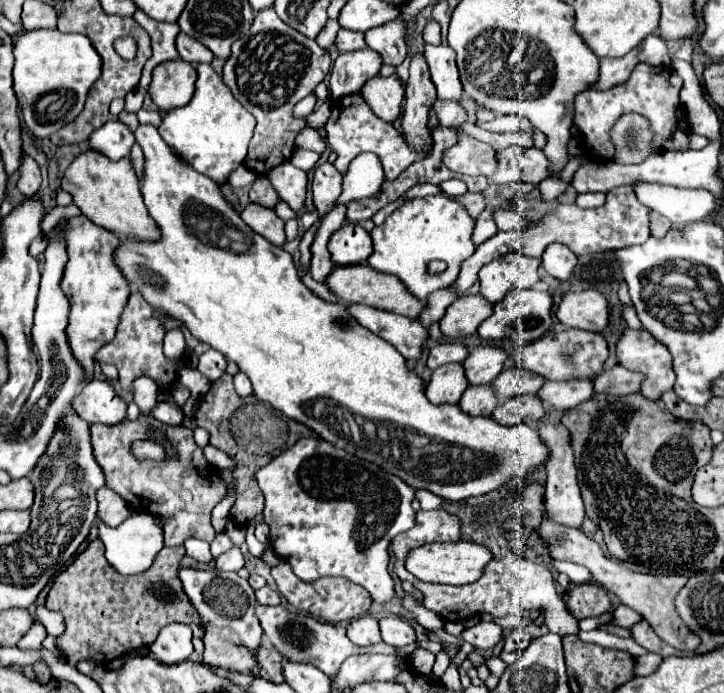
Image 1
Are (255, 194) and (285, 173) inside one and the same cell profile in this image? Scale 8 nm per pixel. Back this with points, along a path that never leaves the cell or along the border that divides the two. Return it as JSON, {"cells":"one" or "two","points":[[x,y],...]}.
{"cells":"two","points":[[267,175],[268,180],[270,180],[270,184],[272,184],[272,188],[274,188],[276,194],[278,194],[279,196],[279,200]]}

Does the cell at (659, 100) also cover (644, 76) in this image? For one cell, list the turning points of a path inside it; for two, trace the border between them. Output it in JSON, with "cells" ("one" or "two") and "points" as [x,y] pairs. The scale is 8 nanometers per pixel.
{"cells":"one","points":[[646,93]]}

